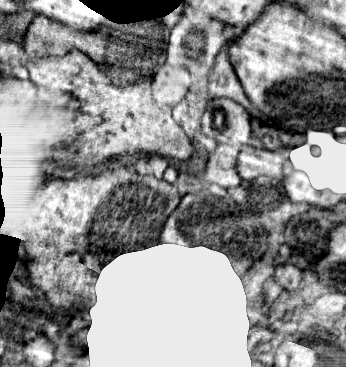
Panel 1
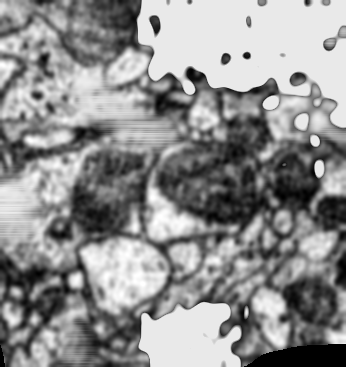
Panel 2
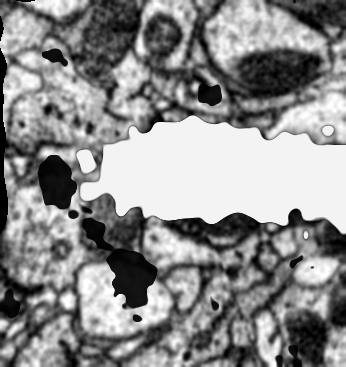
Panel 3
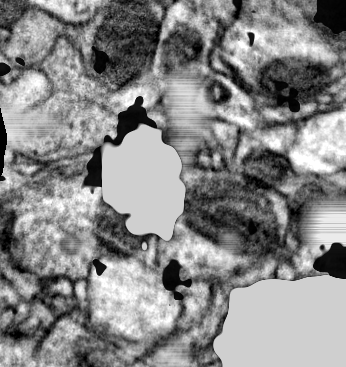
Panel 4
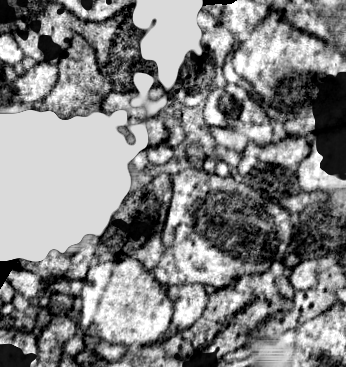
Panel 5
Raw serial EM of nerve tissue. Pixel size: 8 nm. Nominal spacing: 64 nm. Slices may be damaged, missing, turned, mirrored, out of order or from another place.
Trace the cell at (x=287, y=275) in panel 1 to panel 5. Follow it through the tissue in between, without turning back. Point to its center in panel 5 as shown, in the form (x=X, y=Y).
(x=305, y=276)

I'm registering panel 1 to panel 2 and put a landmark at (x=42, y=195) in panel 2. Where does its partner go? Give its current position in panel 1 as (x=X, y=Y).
(x=58, y=225)

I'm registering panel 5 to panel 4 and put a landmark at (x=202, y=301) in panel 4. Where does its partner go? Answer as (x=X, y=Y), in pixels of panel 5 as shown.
(x=195, y=304)

